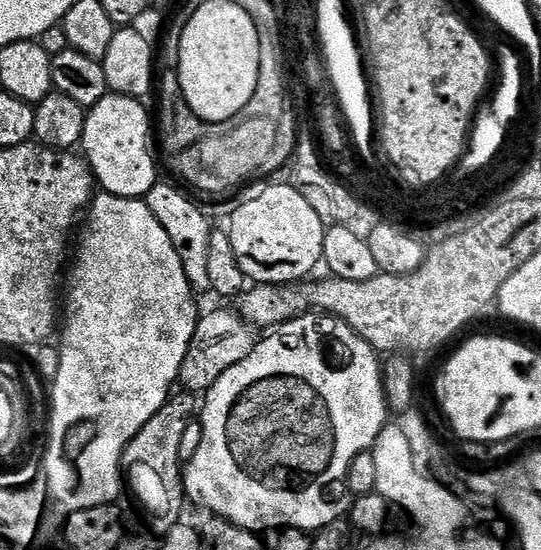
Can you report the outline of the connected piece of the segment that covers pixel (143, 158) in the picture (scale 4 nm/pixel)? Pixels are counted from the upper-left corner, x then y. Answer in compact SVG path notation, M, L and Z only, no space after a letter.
M107 95L100 99L86 114L84 135L82 136L81 152L84 160L94 174L94 180L105 192L115 193L117 197L145 198L146 193L159 180L154 170L154 157L150 154L150 133L152 137L152 117L146 114L146 109L137 97Z

